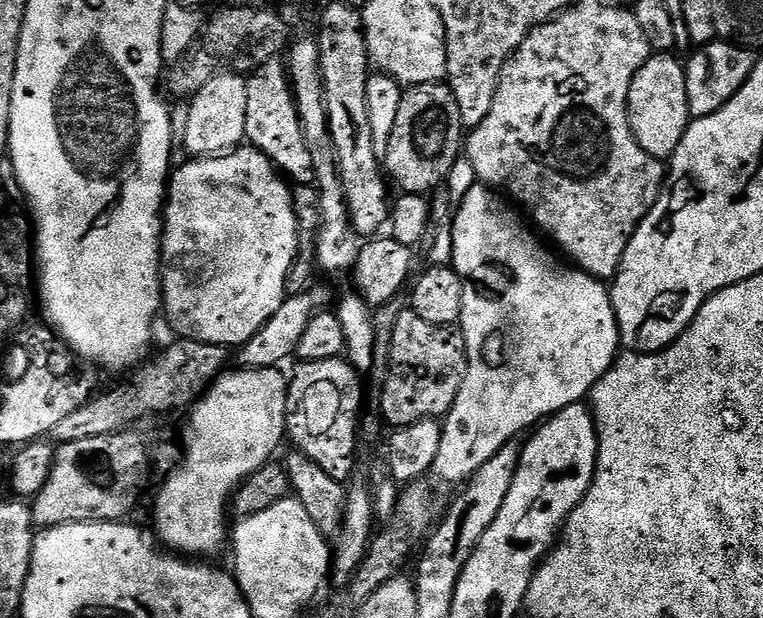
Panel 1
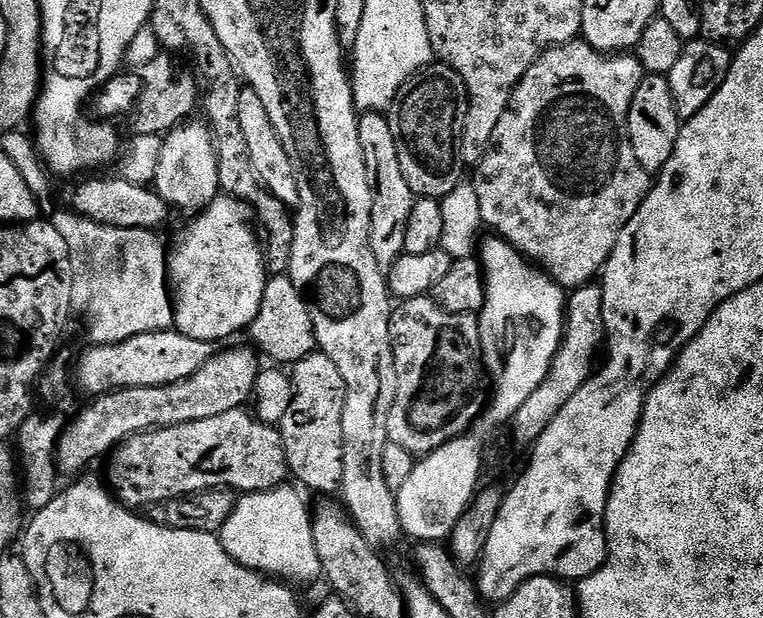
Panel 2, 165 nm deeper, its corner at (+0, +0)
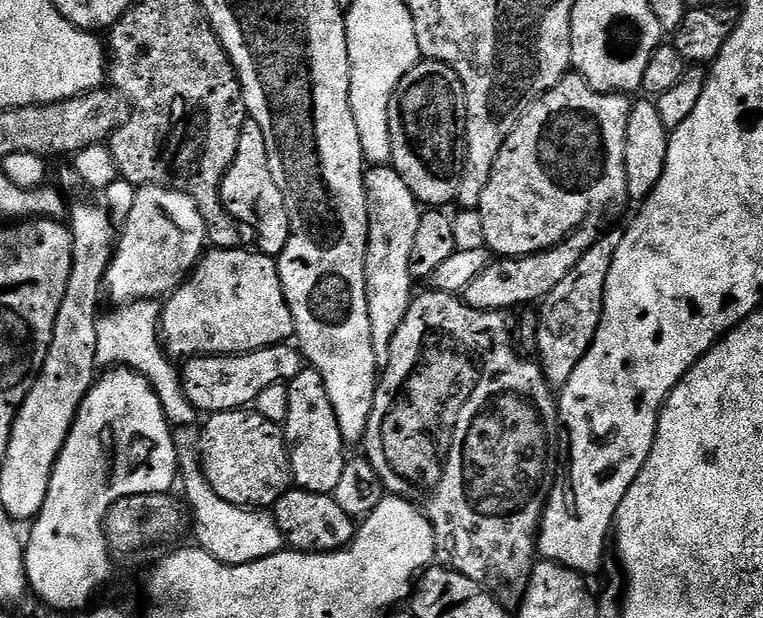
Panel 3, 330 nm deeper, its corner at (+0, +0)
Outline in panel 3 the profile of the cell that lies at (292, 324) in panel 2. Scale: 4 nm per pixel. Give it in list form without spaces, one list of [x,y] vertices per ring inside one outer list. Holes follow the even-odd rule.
[[[247,247],[242,248],[212,248],[205,251],[200,258],[200,263],[192,269],[187,280],[171,293],[163,301],[162,311],[160,313],[159,331],[162,333],[162,347],[169,357],[191,358],[194,356],[237,356],[240,352],[253,352],[259,348],[269,348],[272,344],[282,344],[293,339],[296,331],[296,323],[292,317],[290,306],[286,302],[286,294],[282,290],[282,282],[280,281],[280,269],[277,261],[271,256],[264,255],[259,250],[253,252]]]

